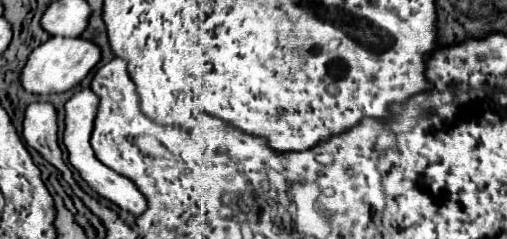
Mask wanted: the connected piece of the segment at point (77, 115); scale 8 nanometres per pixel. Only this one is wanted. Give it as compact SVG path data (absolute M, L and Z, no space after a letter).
M88 88L74 92L70 96L70 100L64 104L64 146L68 148L68 160L80 172L82 180L92 188L92 192L96 192L100 198L112 202L120 210L124 210L132 216L140 216L146 208L144 196L140 196L140 192L136 192L136 186L132 184L132 180L128 180L126 176L120 176L118 172L108 170L104 164L100 164L100 160L96 160L96 156L92 152L90 134L92 134L92 120L96 116L96 104L98 104L96 94L92 94L92 90L88 90Z

